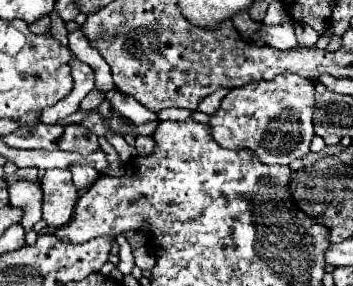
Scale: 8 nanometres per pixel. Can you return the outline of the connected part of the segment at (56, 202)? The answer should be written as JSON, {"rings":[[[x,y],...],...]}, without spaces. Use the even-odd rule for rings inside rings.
{"rings":[[[47,169],[43,179],[43,219],[49,227],[63,227],[69,223],[79,191],[71,181],[69,169]]]}

